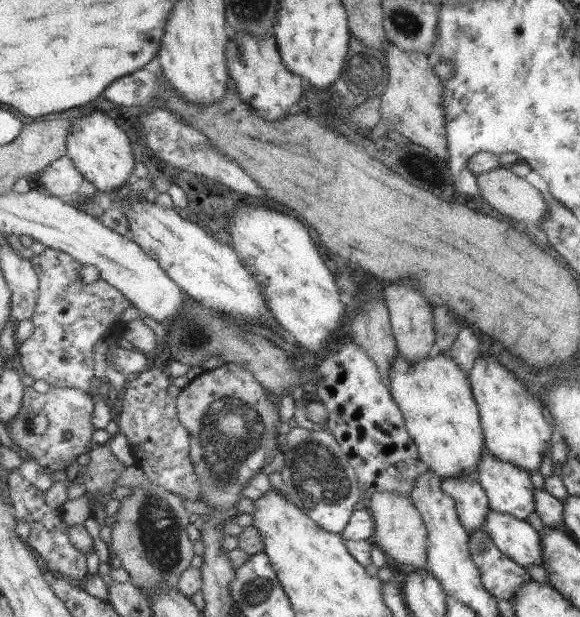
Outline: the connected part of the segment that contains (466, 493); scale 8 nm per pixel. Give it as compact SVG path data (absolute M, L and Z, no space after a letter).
M477 477L443 480L442 489L454 500L459 520L470 535L485 531L491 511L490 499Z

